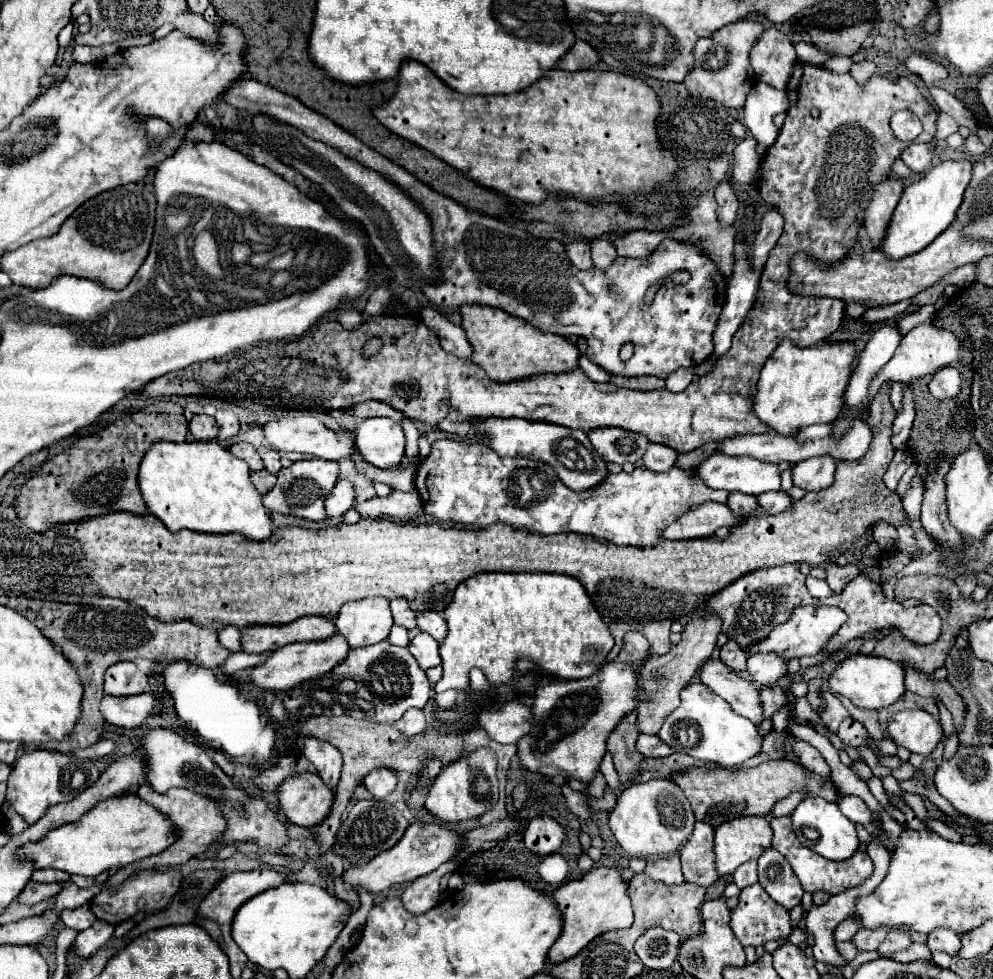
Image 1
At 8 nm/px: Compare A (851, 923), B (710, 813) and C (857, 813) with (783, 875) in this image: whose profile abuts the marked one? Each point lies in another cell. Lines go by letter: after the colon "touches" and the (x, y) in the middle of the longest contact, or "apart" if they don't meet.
A: apart
B: apart
C: apart

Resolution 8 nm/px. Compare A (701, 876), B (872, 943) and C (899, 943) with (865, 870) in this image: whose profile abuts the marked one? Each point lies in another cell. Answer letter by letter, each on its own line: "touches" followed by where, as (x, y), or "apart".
A: apart
B: apart
C: apart

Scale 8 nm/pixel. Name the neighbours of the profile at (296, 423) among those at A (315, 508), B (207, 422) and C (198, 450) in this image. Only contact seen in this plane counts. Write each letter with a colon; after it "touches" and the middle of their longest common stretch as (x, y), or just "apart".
A: touches (325, 459)
B: apart
C: apart

